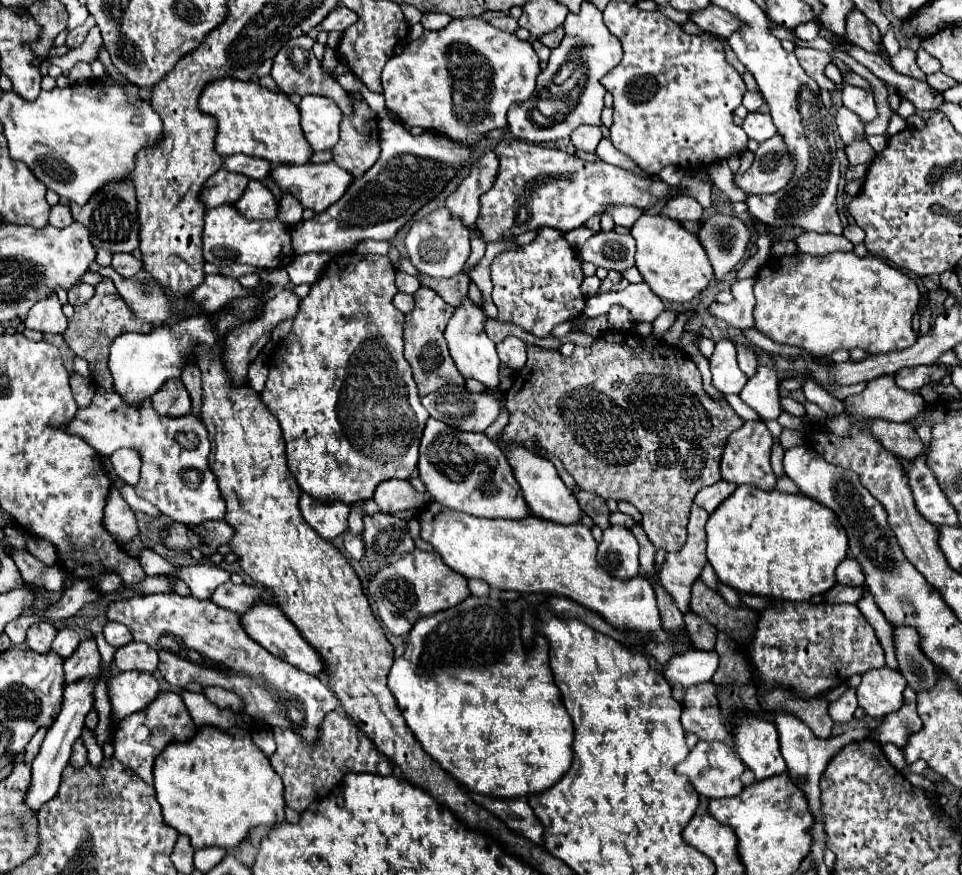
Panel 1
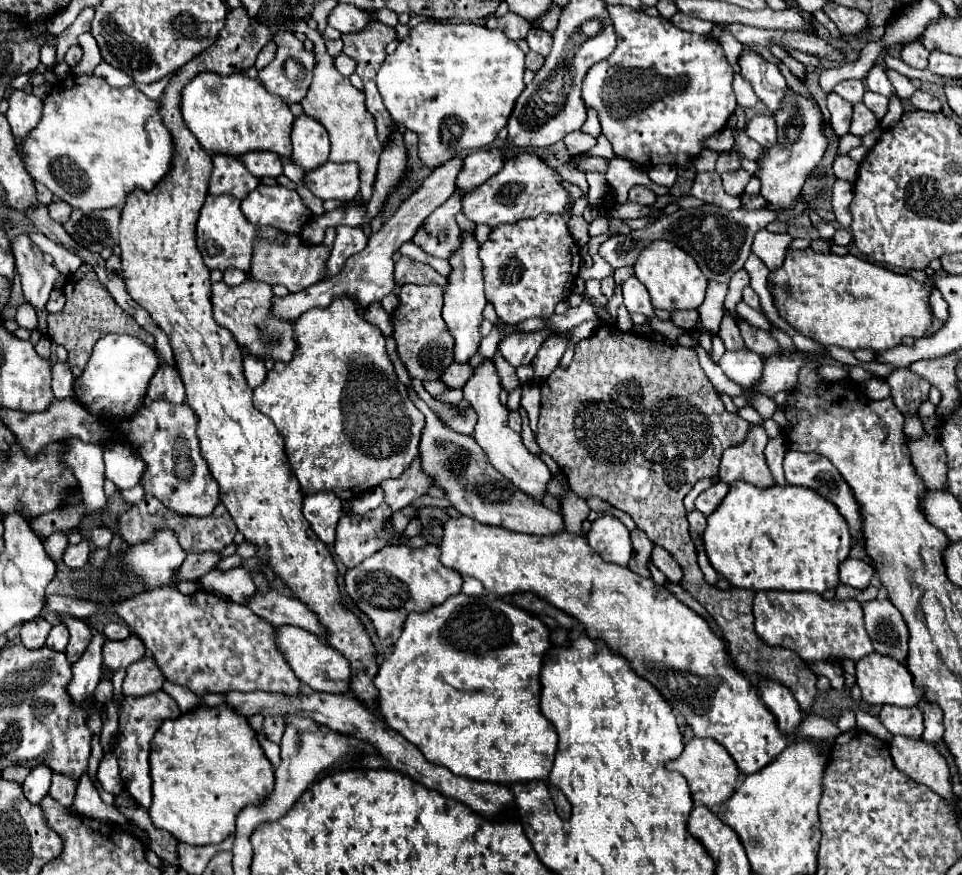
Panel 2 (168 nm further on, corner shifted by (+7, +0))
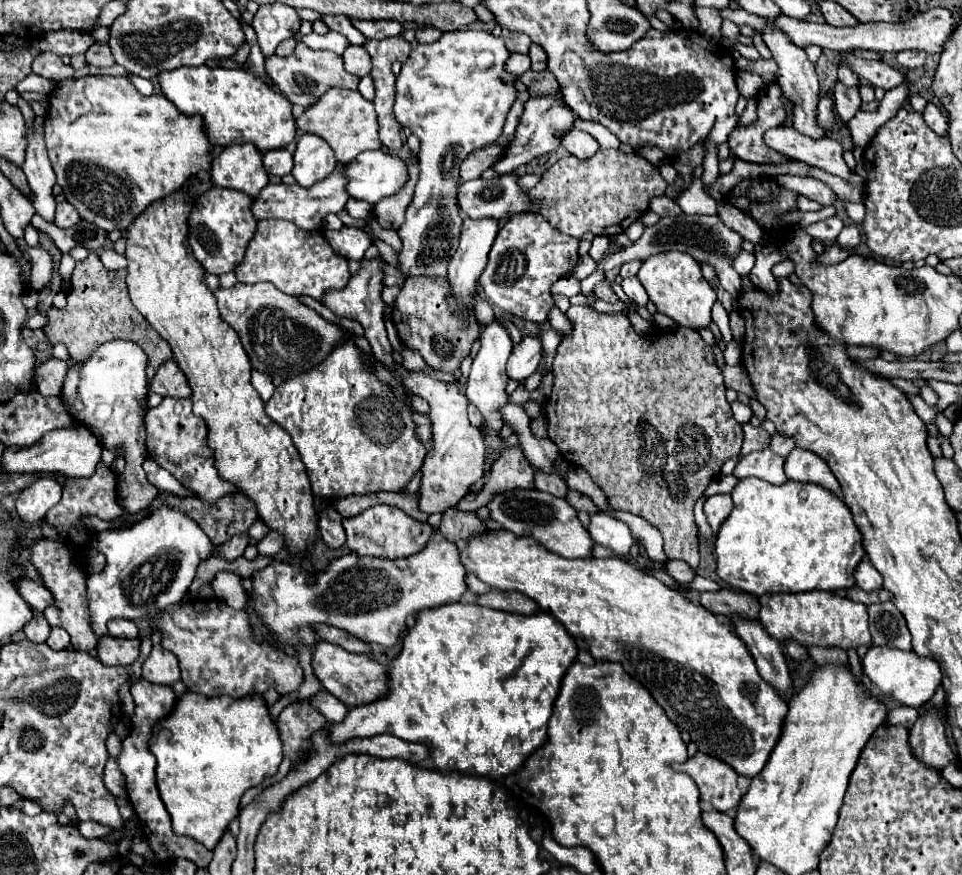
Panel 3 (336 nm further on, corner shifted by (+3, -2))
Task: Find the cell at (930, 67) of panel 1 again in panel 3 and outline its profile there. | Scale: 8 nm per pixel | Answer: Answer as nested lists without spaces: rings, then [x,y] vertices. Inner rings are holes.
[[[902,51],[898,53],[898,63],[906,69],[916,69],[926,63],[926,53],[922,51]]]

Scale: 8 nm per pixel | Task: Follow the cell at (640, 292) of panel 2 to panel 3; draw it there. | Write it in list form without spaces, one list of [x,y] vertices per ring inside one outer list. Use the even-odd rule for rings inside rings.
[[[628,277],[628,279],[624,279],[622,281],[622,289],[624,289],[624,293],[636,303],[636,305],[640,305],[640,307],[646,307],[648,305],[648,293],[646,293],[646,289],[642,287],[642,283],[638,281],[638,277]]]

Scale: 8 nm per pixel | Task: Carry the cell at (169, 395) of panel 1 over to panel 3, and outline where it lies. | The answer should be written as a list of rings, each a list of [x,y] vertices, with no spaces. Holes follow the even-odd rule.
[[[170,359],[162,363],[150,381],[150,391],[158,393],[162,397],[174,397],[174,399],[188,399],[190,397],[190,385],[182,369]]]

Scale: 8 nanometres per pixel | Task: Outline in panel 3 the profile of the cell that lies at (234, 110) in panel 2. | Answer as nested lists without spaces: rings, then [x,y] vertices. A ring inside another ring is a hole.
[[[206,65],[178,67],[160,75],[160,87],[180,113],[202,117],[204,131],[212,145],[228,147],[234,143],[252,143],[264,153],[270,149],[284,149],[296,137],[292,103],[250,71],[224,67],[210,69]]]

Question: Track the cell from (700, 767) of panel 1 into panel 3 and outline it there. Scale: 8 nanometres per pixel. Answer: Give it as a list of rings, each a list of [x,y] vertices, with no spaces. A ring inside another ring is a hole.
[[[698,751],[686,763],[672,765],[672,769],[688,773],[700,789],[700,799],[718,811],[726,813],[730,809],[736,809],[740,803],[742,791],[736,785],[738,775],[728,765],[722,765],[722,761],[716,757],[706,757]]]

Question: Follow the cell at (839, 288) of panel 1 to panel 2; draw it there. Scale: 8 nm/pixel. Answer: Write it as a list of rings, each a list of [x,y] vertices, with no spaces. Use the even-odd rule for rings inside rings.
[[[786,249],[786,261],[780,269],[768,275],[768,281],[774,285],[772,297],[774,305],[780,311],[780,317],[786,319],[802,335],[820,341],[824,345],[836,345],[850,351],[872,349],[884,353],[902,343],[904,337],[920,339],[928,333],[934,313],[930,307],[930,295],[934,291],[934,279],[928,277],[924,283],[918,283],[910,275],[900,275],[870,261],[858,259],[854,255],[838,257],[834,253],[820,253],[814,249]]]

